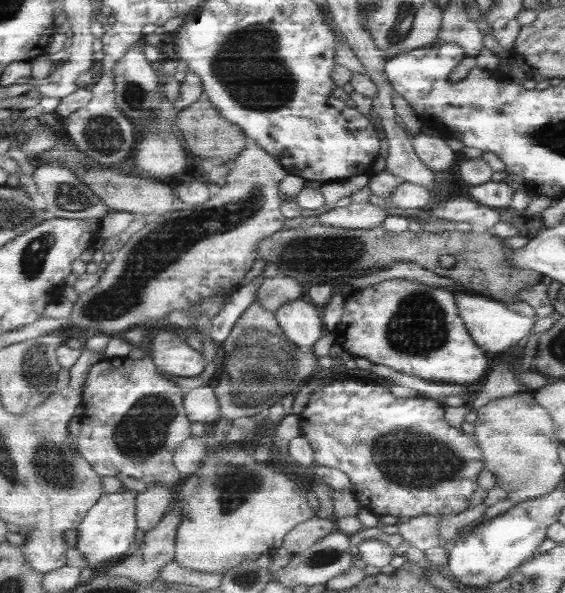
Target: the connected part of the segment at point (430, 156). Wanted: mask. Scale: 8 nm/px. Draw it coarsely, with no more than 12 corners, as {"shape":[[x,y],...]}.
{"shape":[[421,133],[413,140],[431,171],[451,169],[455,151],[445,137]]}

